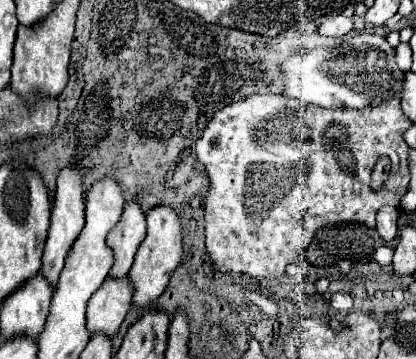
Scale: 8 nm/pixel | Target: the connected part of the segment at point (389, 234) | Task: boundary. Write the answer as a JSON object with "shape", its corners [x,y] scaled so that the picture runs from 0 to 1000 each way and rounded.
{"shape":[[[923,574],[904,596],[904,641],[923,669],[947,669],[957,646],[957,585],[947,574]]]}

